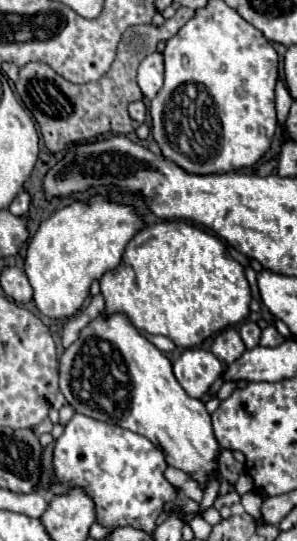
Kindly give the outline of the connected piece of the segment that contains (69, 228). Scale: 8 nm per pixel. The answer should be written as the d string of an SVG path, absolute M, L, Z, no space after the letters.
M102 196L92 198L90 204L74 202L56 210L38 226L24 258L24 272L34 290L36 308L48 318L70 318L84 304L90 284L120 264L122 252L140 224L130 206L112 204Z

